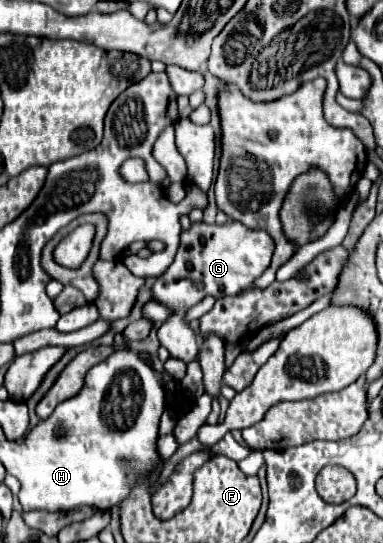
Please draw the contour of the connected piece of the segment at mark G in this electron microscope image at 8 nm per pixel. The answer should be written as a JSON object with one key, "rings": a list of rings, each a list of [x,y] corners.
{"rings":[[[194,222],[190,230],[182,230],[174,262],[152,286],[152,298],[170,308],[170,320],[158,328],[158,340],[170,356],[180,358],[182,362],[196,360],[198,356],[200,346],[186,320],[186,308],[192,308],[204,296],[222,298],[250,288],[250,284],[268,268],[272,252],[274,242],[268,232],[250,230],[240,222],[228,222],[222,226]]]}

